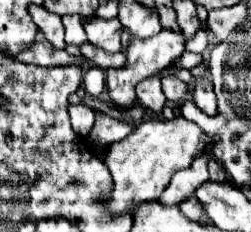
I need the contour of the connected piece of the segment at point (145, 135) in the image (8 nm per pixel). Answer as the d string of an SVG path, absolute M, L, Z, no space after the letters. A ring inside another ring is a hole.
M175 107L173 113L173 119L143 121L129 137L109 145L105 165L109 167L115 185L111 191L111 199L107 201L107 209L115 213L129 213L131 207L137 207L143 201L159 199L175 171L189 169L197 157L213 149L213 145L217 143L215 135L209 135L201 131L199 125L193 125L193 121L183 119L181 107Z

